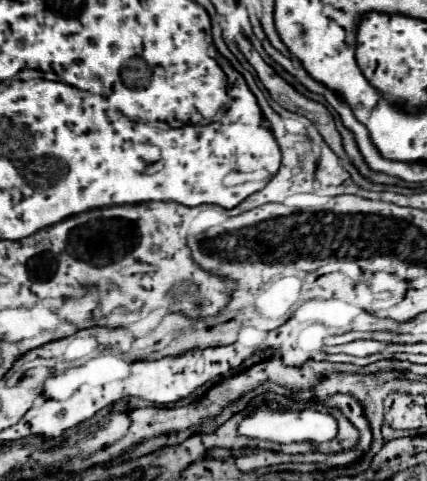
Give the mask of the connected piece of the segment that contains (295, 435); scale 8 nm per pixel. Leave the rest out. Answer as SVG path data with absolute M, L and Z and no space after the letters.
M262 405L258 411L244 417L238 431L240 431L240 435L266 439L266 441L274 441L274 443L280 443L280 445L300 443L300 441L324 443L324 441L332 441L338 435L338 425L336 425L336 419L330 413L308 411L308 409L306 411L278 411L278 409L272 409L268 405Z

